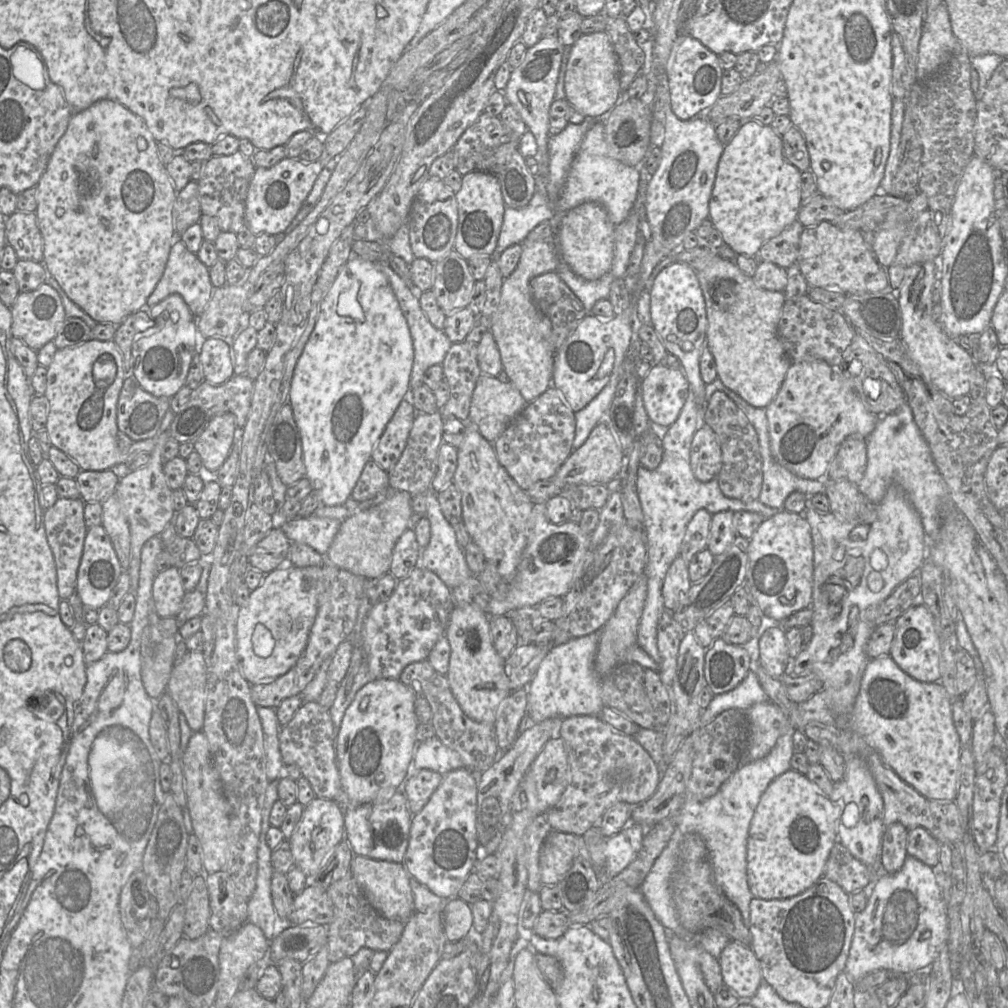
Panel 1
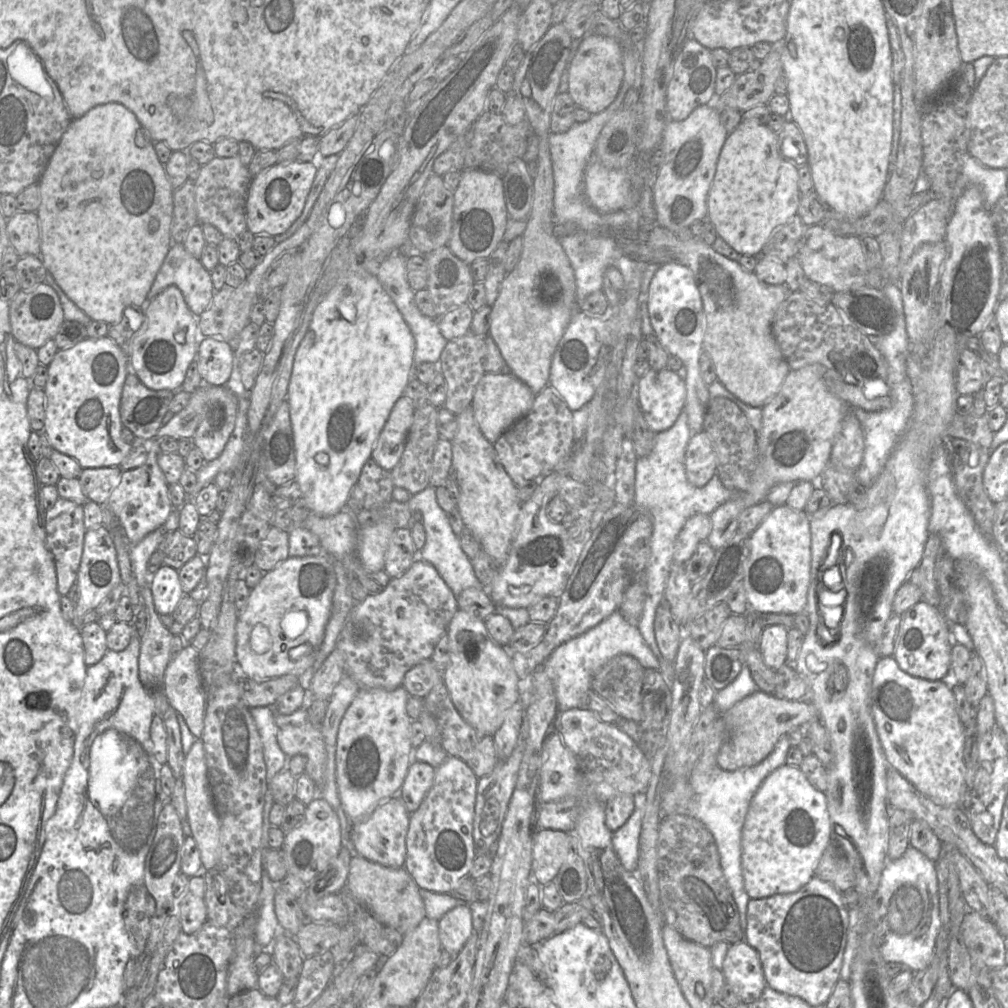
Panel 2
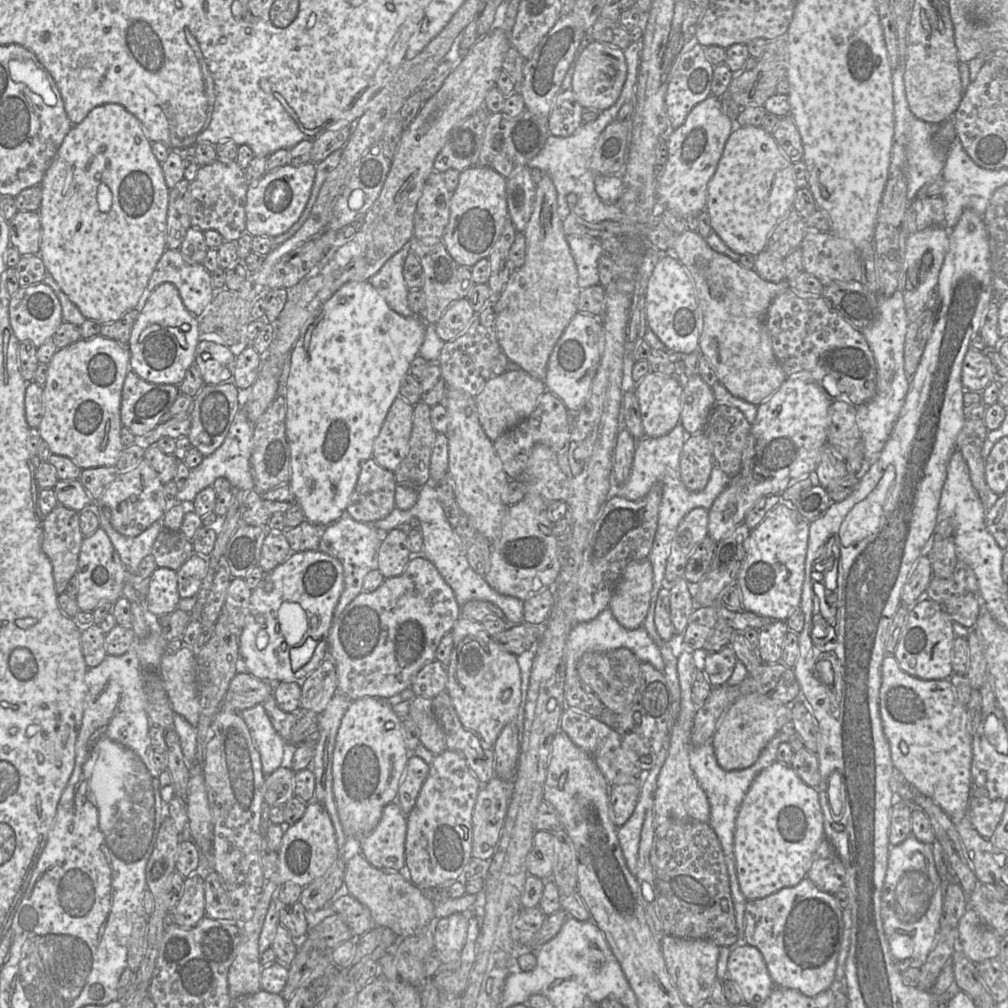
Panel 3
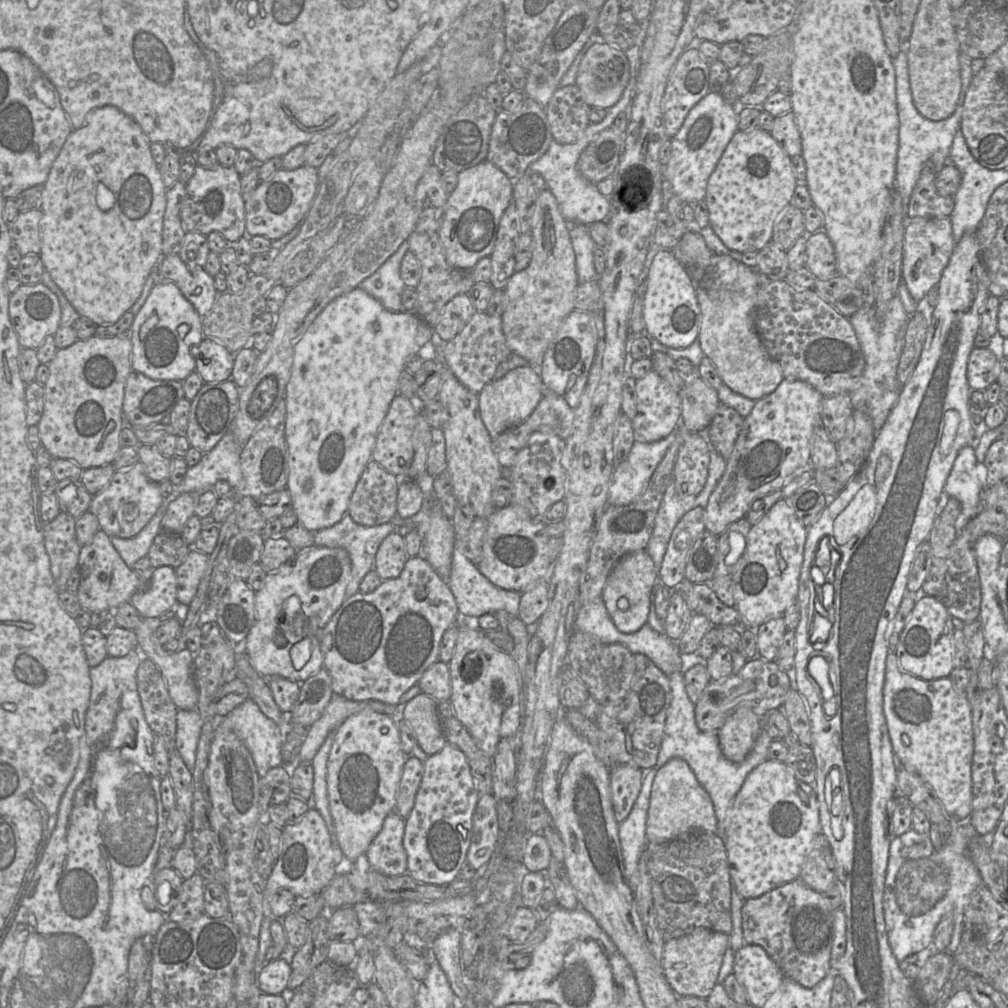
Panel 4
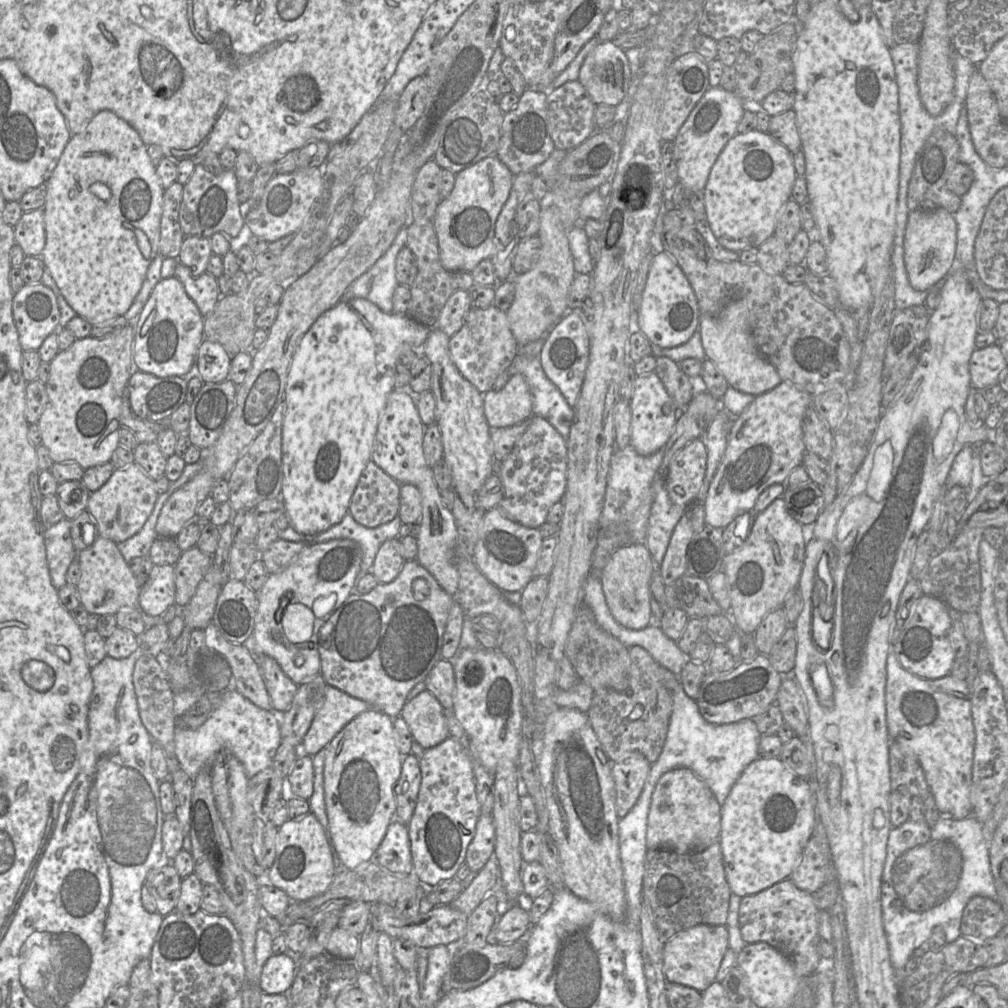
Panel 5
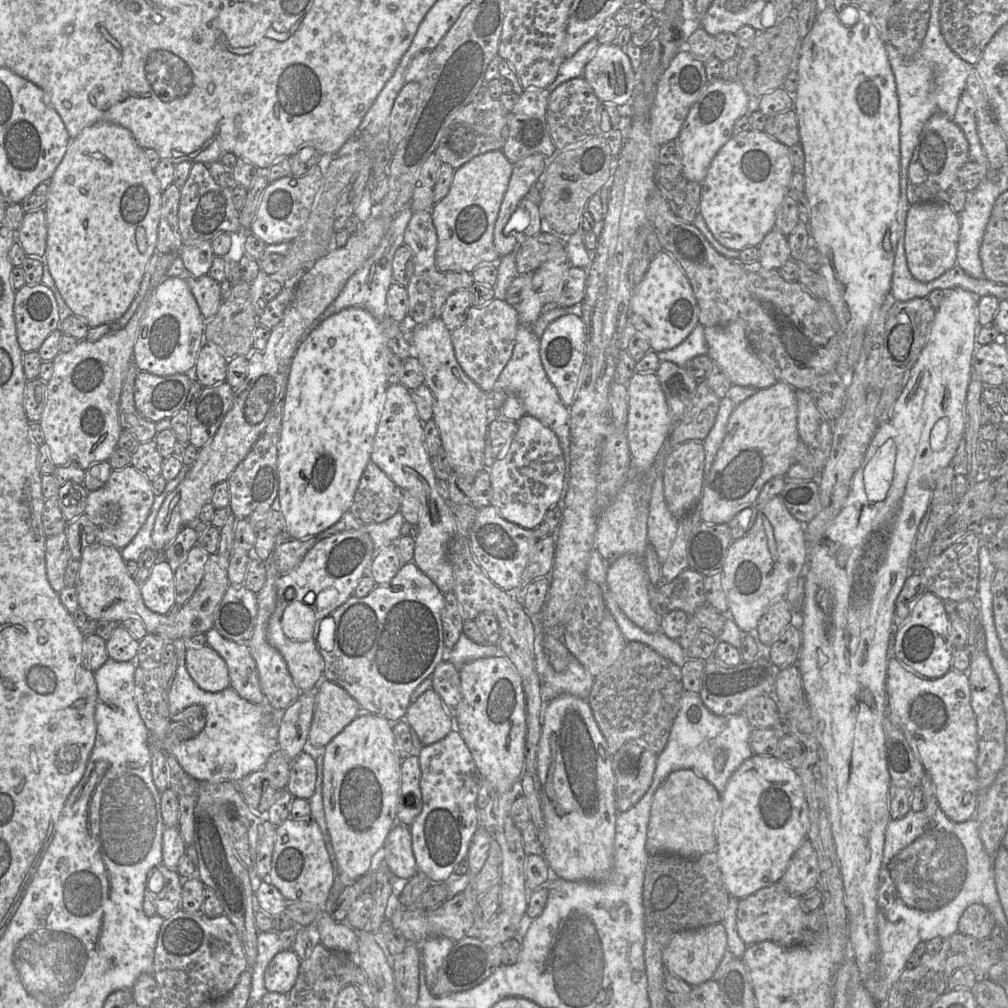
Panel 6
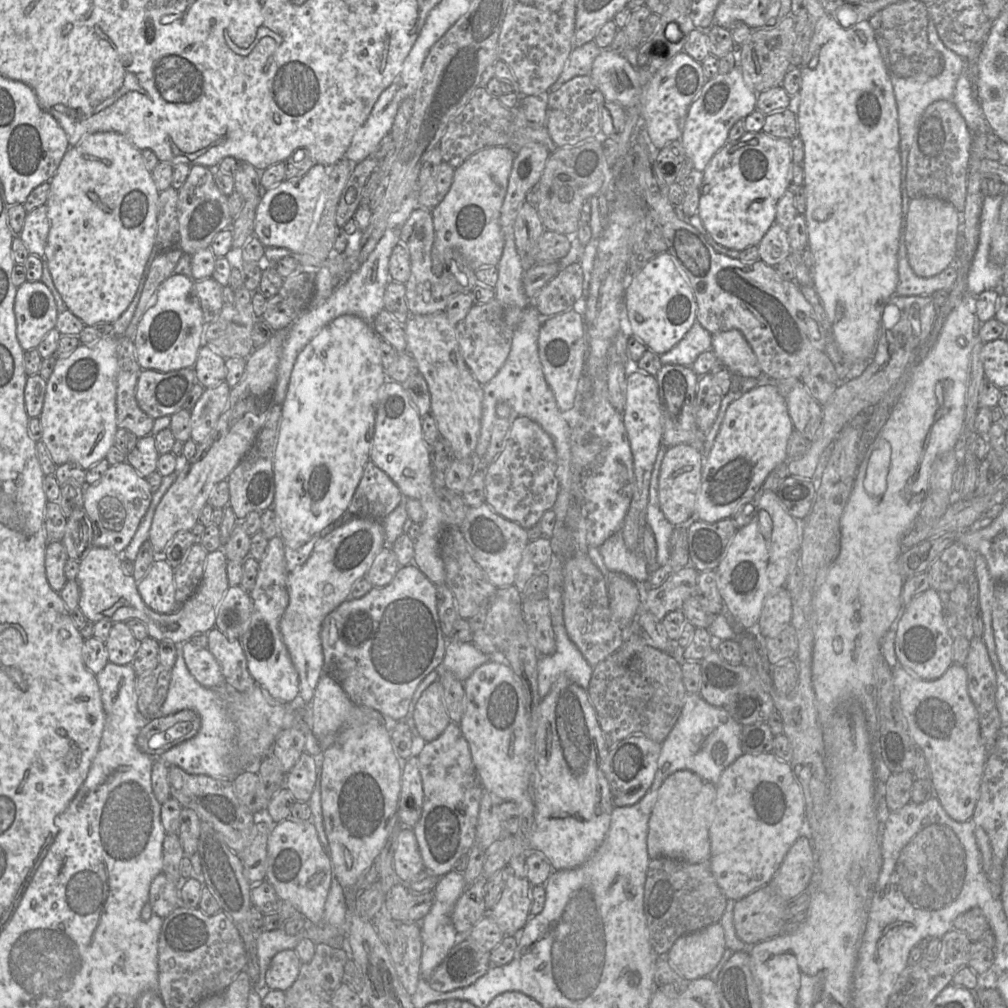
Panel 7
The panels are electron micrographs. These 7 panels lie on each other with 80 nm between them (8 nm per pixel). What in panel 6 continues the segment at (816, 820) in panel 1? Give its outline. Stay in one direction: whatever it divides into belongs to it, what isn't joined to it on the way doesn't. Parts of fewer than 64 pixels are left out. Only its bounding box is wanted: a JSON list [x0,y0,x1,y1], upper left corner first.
[716,754,808,899]

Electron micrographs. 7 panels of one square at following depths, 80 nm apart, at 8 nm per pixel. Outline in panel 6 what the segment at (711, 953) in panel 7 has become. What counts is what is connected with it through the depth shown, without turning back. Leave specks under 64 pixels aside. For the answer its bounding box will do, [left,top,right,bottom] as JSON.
[663,923,727,986]

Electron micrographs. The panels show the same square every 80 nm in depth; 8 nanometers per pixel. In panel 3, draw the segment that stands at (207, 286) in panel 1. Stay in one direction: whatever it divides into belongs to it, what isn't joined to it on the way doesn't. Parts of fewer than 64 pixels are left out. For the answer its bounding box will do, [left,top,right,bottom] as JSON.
[138,249,215,317]

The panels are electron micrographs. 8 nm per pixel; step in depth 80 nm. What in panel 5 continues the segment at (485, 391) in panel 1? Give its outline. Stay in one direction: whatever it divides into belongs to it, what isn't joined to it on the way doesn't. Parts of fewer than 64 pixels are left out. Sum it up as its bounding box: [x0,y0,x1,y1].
[483,374,534,428]

